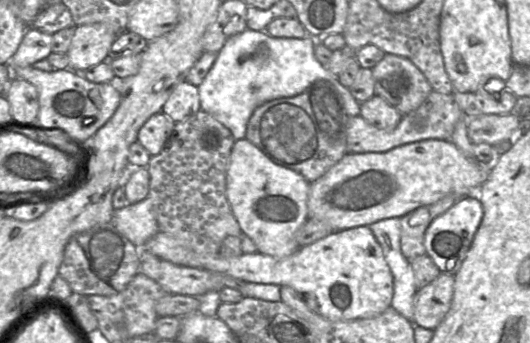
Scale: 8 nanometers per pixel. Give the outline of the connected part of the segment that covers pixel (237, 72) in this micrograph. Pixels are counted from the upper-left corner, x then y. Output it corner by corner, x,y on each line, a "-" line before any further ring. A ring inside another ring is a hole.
246,29
227,39
217,58
198,86
200,110
213,116
226,126
235,140
246,138
248,121
254,110
265,102
278,98
293,97
304,92
313,82
326,80
332,83
343,100
343,109
348,116
360,115
360,105
351,94
316,59
314,49
317,39
273,37
267,31
-
259,44
267,45
267,56
259,56
-
241,55
249,55
243,63
239,62

